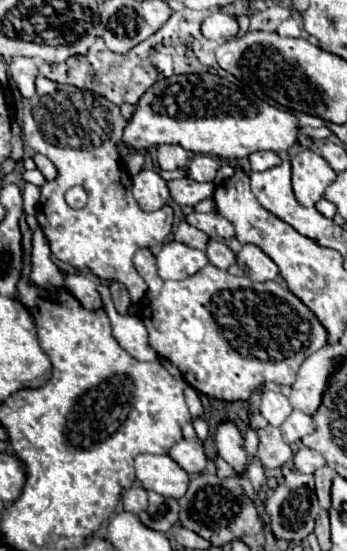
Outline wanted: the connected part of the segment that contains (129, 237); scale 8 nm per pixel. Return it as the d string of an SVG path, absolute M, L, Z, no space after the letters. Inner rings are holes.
M41 75L35 85L37 93L25 103L21 129L29 147L49 157L59 171L57 179L41 187L35 213L47 241L51 235L51 253L75 269L89 267L101 281L117 279L125 283L131 303L139 303L145 295L145 281L133 267L133 255L137 247L161 245L165 241L171 233L173 209L165 205L159 211L147 213L139 209L131 189L125 185L131 177L121 171L117 143L121 141L121 131L127 121L121 117L115 103L93 95L93 91L61 85ZM73 185L85 187L89 195L87 205L79 211L65 203L65 191Z

